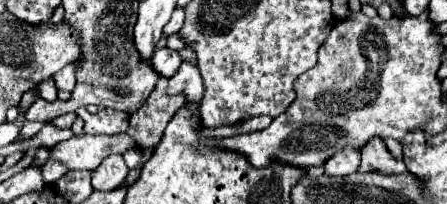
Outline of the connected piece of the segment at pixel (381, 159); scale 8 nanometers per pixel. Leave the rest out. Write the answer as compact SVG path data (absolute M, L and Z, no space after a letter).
M372 138L362 150L360 172L380 172L380 174L402 174L406 172L404 162L398 162L388 152L386 144L380 138Z

